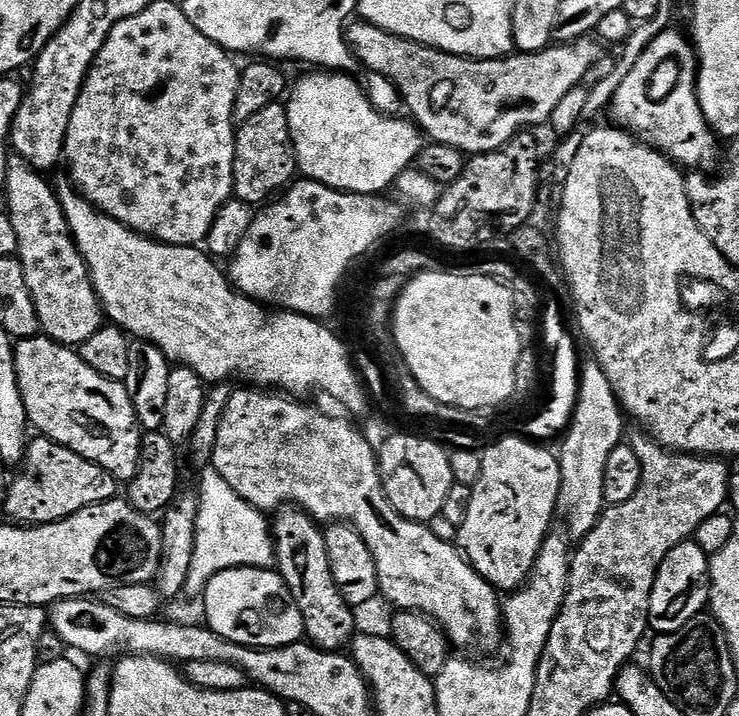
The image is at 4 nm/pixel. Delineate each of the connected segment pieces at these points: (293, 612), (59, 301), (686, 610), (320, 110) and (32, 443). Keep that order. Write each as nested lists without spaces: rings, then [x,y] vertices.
[[[270,568],[222,570],[208,580],[202,603],[207,627],[238,646],[285,648],[305,639],[302,614],[279,571]]]
[[[9,163],[8,176],[2,182],[8,195],[6,211],[14,226],[18,259],[26,274],[30,298],[34,298],[34,310],[38,310],[43,335],[58,344],[78,346],[86,342],[90,334],[104,327],[106,317],[86,262],[68,233],[68,220],[64,217],[55,187],[44,180],[47,179],[29,164]]]
[[[685,542],[674,546],[654,578],[654,590],[650,594],[648,627],[653,633],[667,634],[682,630],[686,622],[701,615],[709,607],[712,587],[712,569],[710,558],[694,542]]]
[[[348,74],[316,75],[320,76],[304,76],[293,88],[291,85],[286,100],[299,171],[307,179],[317,180],[343,192],[357,192],[363,196],[387,193],[399,176],[415,165],[416,156],[422,149],[419,127],[407,119],[391,120],[391,115],[374,110],[374,106],[368,101],[368,95],[360,87],[359,79]]]
[[[42,435],[29,439],[24,463],[19,465],[17,472],[20,473],[13,478],[4,496],[4,512],[8,515],[5,517],[14,524],[31,526],[58,522],[86,506],[114,500],[118,496],[118,481],[105,468]]]

